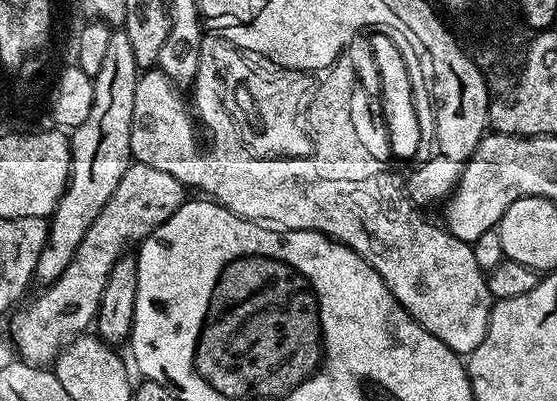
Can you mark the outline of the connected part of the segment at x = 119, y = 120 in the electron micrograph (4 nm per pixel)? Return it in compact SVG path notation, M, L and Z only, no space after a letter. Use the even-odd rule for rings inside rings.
M122 29L112 30L101 73L93 76L93 109L89 109L89 117L85 117L83 124L69 135L71 178L67 180L67 188L63 190L55 212L49 216L47 240L33 276L36 284L49 285L65 273L81 241L85 241L89 225L97 221L97 213L105 209L109 197L113 197L113 189L117 189L121 177L125 177L125 169L133 162L129 137L133 125L133 93L139 84L140 74L141 68L137 61L133 61L129 37Z

